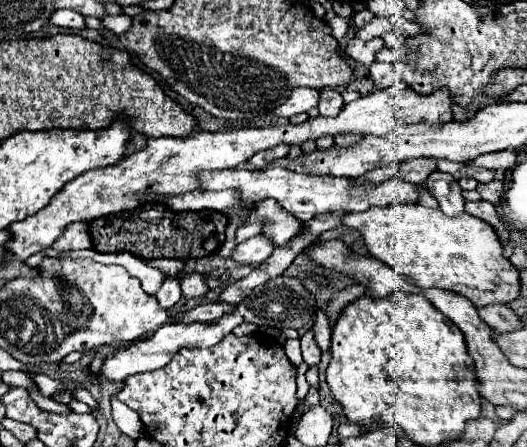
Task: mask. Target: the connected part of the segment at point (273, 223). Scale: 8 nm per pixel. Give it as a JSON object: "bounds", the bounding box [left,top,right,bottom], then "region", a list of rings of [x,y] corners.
{"bounds":[247,200,303,246],"region":[[[267,200],[261,206],[257,206],[255,210],[251,210],[247,222],[265,222],[263,234],[273,238],[275,246],[283,246],[285,242],[289,242],[289,238],[293,238],[303,228],[301,222],[297,222],[295,218],[289,218],[289,214],[285,214],[271,200]]]}

